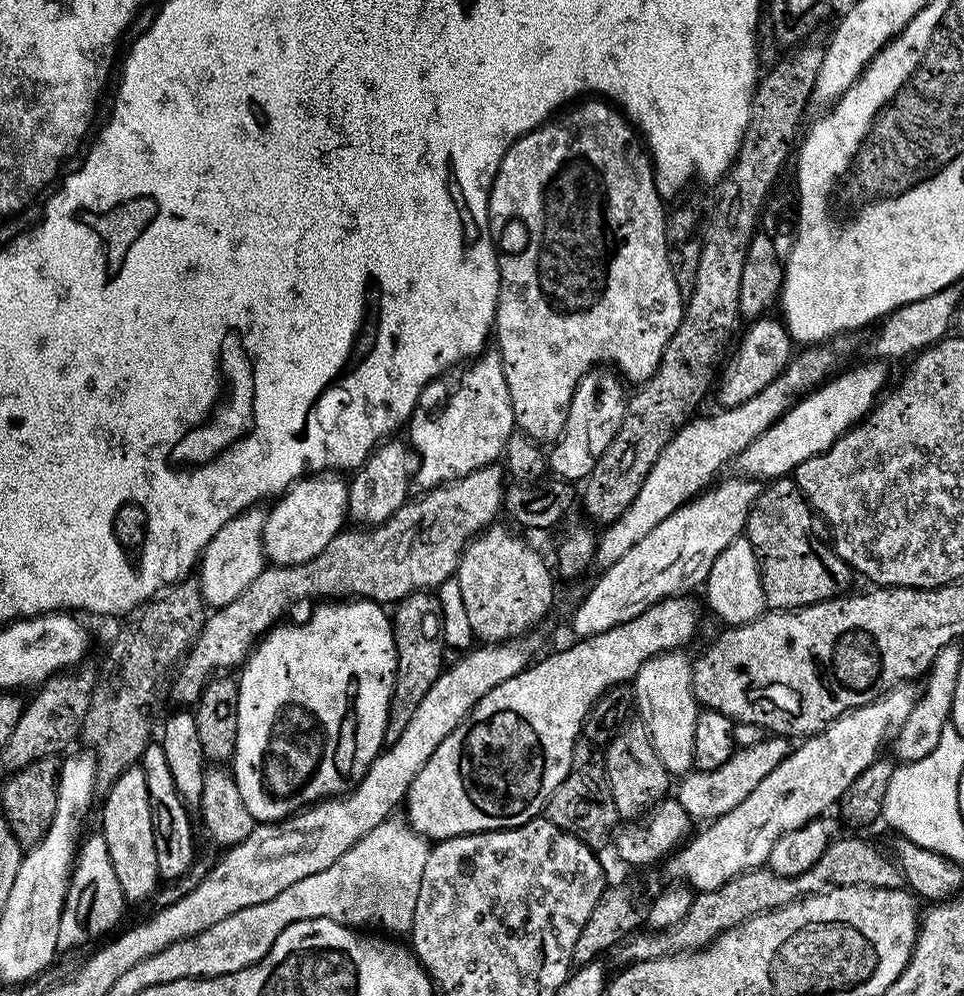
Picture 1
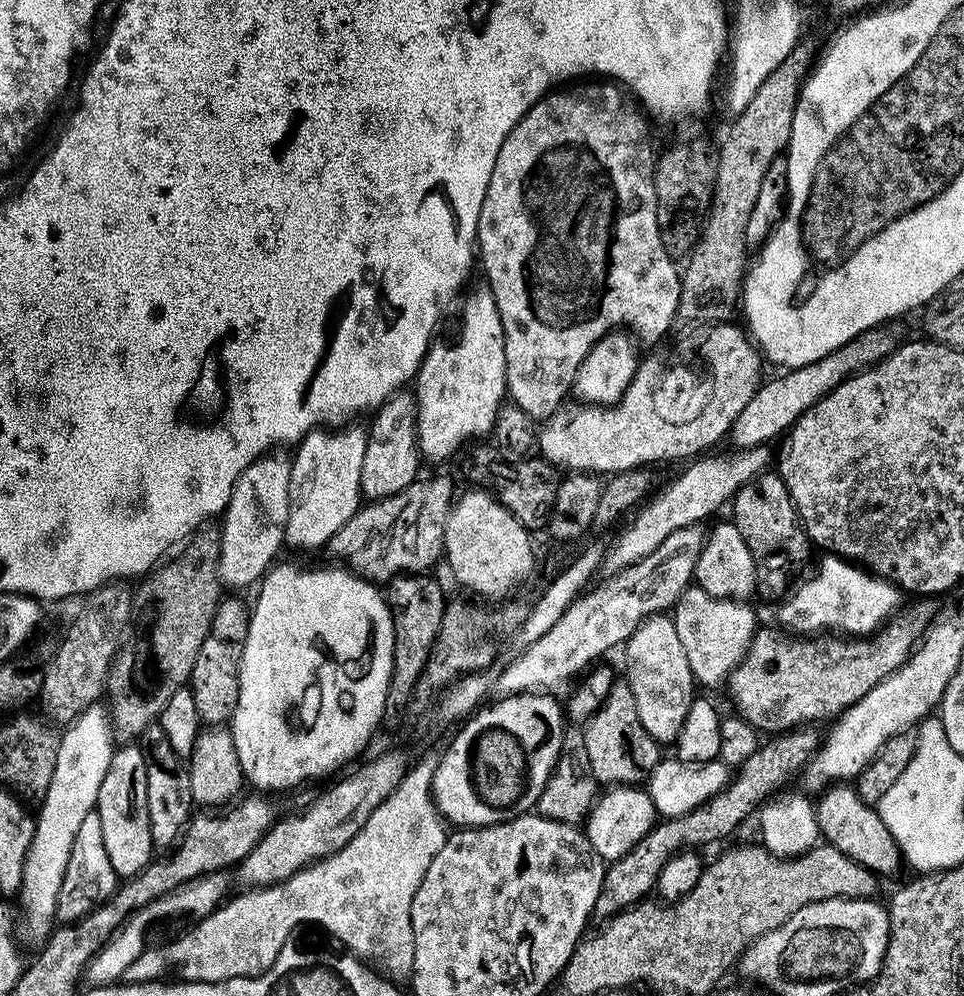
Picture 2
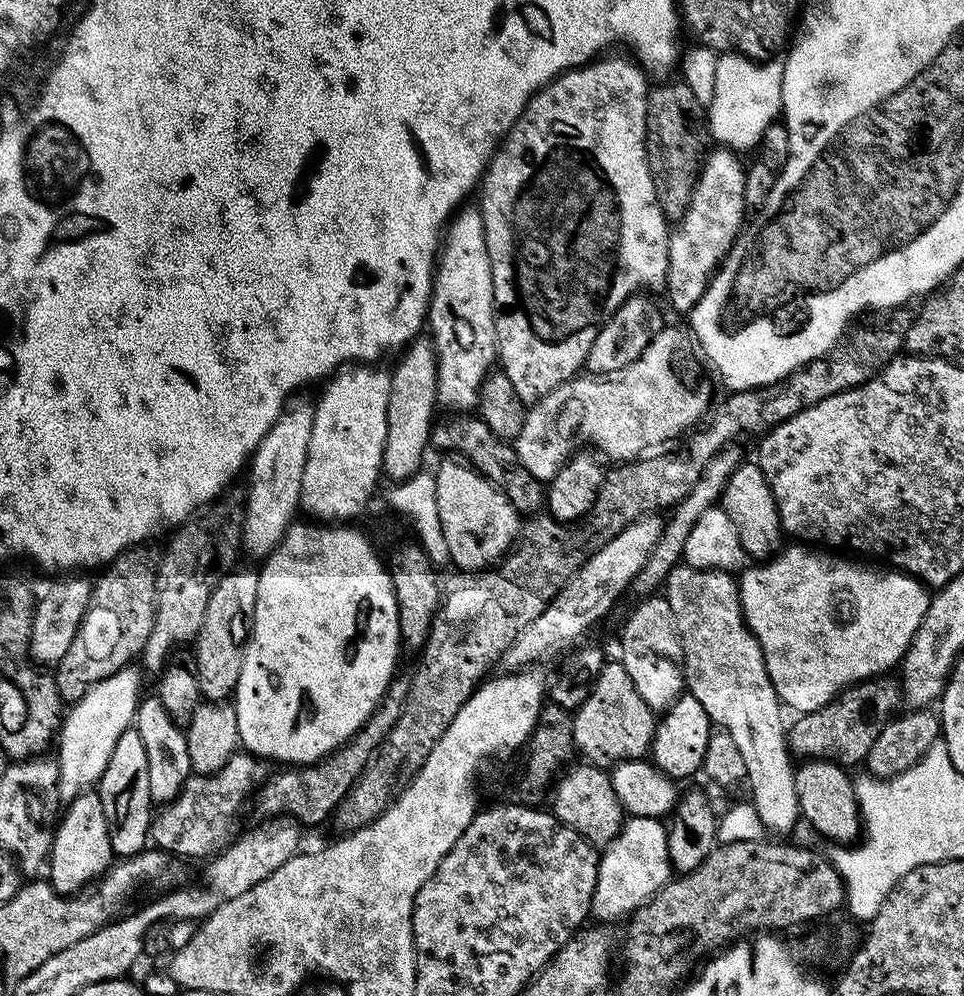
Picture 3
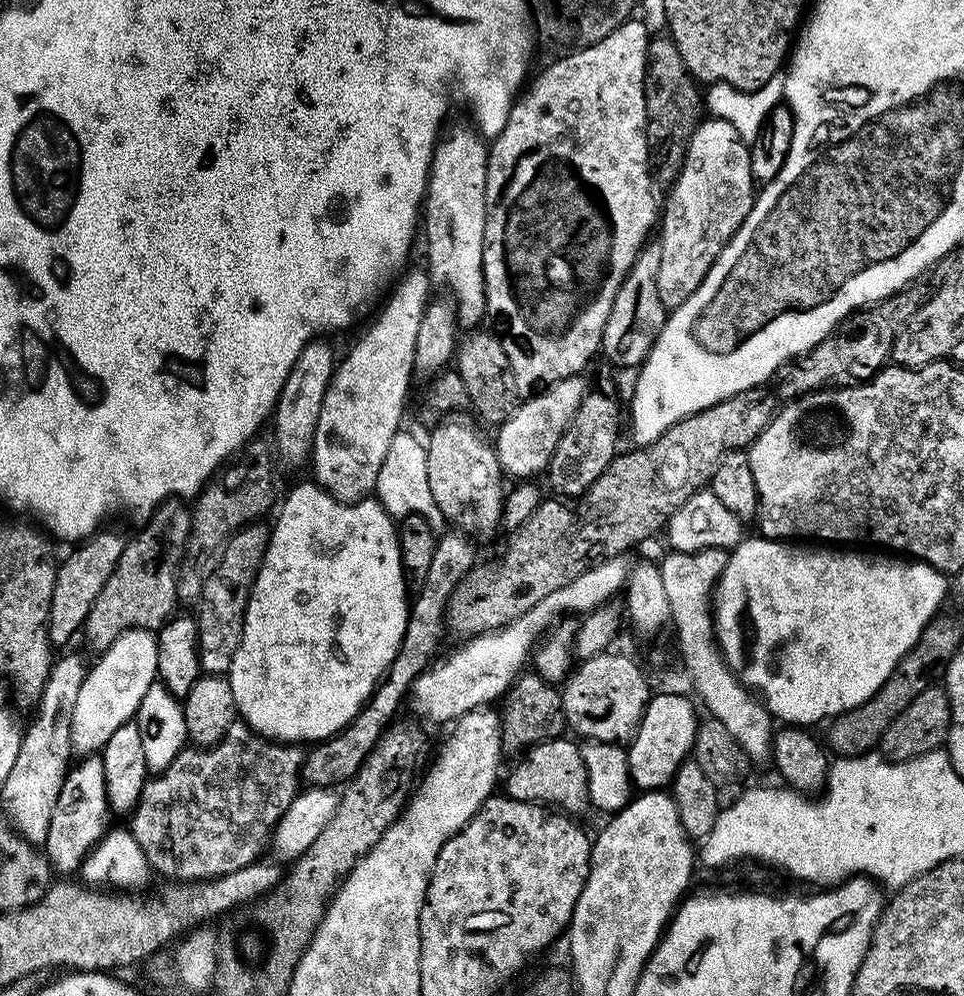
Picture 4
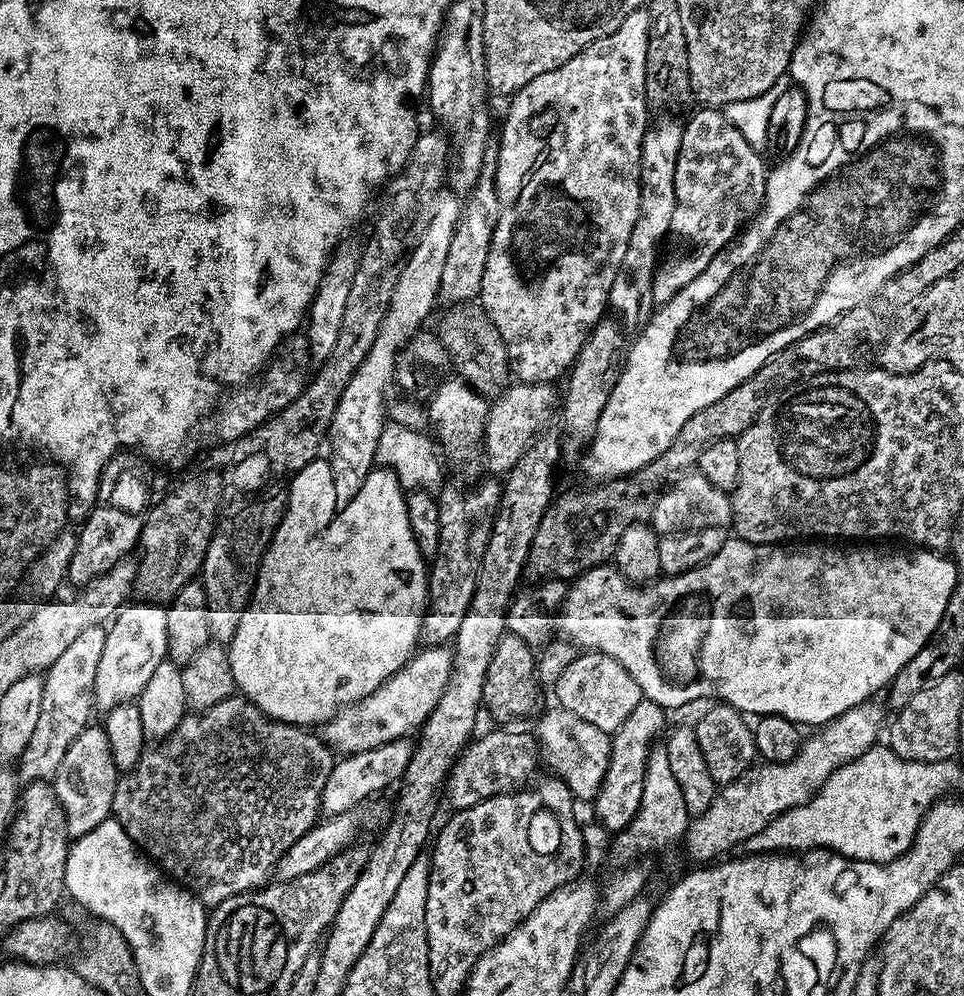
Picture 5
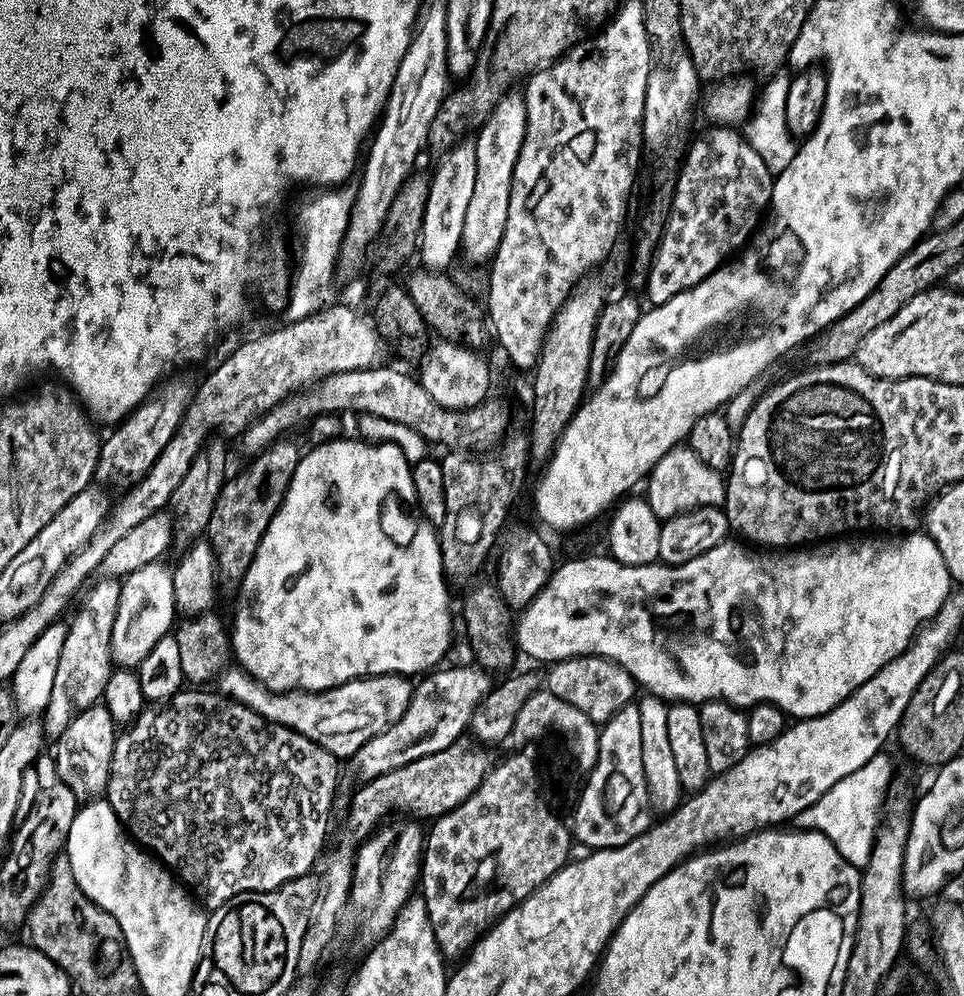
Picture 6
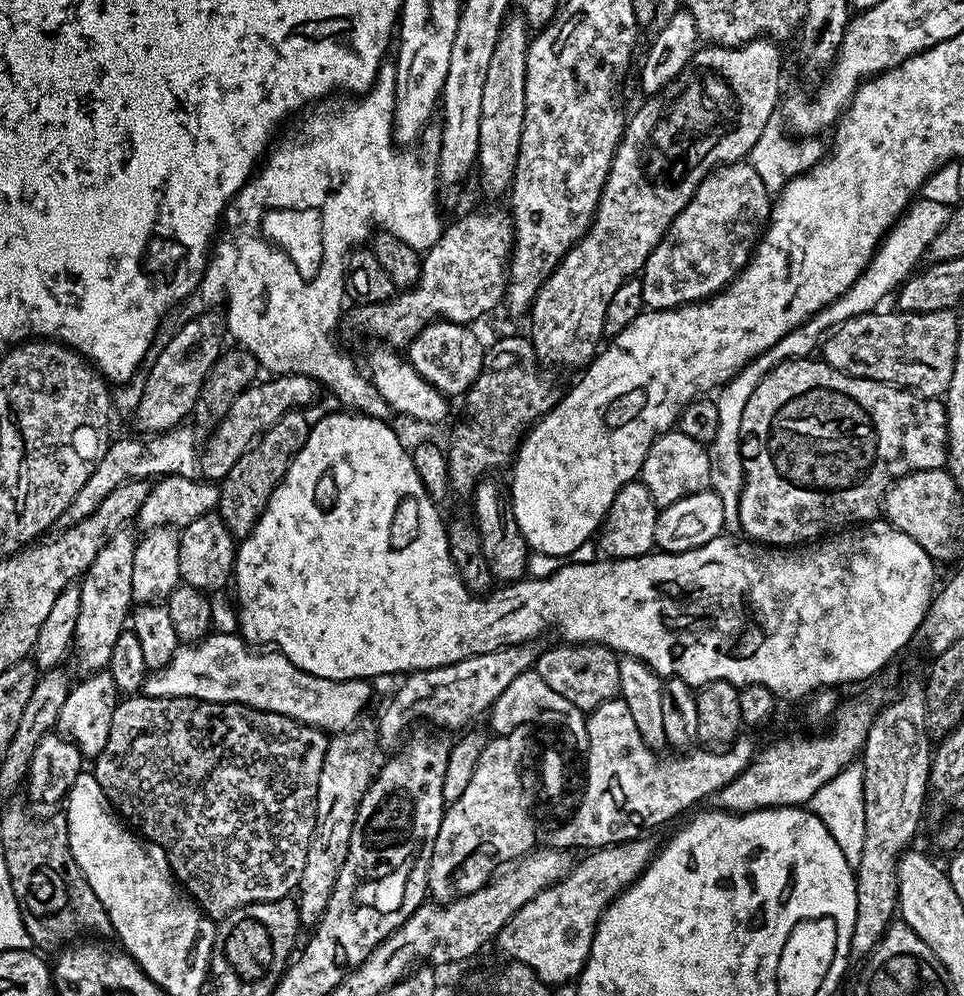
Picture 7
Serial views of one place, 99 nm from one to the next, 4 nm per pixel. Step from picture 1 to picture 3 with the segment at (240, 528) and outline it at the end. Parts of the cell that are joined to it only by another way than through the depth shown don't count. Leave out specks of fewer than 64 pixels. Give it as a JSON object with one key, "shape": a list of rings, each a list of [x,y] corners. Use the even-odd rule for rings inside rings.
{"shape":[[[296,394],[289,399],[288,403],[284,405],[284,411],[281,412],[280,417],[274,422],[274,426],[270,431],[264,435],[262,442],[256,447],[255,452],[250,457],[250,469],[252,473],[248,476],[248,500],[244,504],[244,523],[242,525],[242,548],[246,553],[249,552],[252,556],[260,556],[259,558],[266,558],[271,554],[279,544],[284,541],[284,535],[288,533],[288,528],[297,519],[296,512],[300,508],[300,487],[302,486],[302,470],[306,466],[306,458],[308,457],[308,447],[310,446],[310,434],[312,433],[312,414],[314,411],[313,401],[307,400],[304,394]]]}

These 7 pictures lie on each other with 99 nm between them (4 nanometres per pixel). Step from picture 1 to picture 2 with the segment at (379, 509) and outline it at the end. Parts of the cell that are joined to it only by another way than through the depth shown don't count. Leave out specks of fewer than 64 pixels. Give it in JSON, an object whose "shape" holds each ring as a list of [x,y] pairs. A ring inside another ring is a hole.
{"shape":[[[411,391],[395,392],[383,406],[376,409],[371,420],[372,428],[367,429],[366,458],[362,458],[362,482],[360,483],[363,499],[368,502],[385,500],[406,490],[406,486],[410,486],[421,475],[420,464],[422,465],[420,448],[416,444],[416,398]]]}

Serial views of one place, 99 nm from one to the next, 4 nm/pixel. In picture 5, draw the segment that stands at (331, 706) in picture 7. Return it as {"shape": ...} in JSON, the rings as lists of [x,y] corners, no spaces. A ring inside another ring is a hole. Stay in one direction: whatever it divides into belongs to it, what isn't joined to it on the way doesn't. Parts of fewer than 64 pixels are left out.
{"shape":[[[428,646],[420,651],[366,698],[344,705],[322,725],[322,739],[333,753],[351,754],[374,750],[415,733],[423,725],[446,690],[452,673],[452,653],[444,646]]]}

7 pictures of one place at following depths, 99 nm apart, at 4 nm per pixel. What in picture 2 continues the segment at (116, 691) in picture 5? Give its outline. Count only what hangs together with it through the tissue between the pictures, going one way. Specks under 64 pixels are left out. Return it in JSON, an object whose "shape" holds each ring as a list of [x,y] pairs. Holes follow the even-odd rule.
{"shape":[[[107,707],[87,708],[63,729],[54,778],[50,778],[44,799],[39,801],[40,812],[35,813],[34,842],[26,856],[26,870],[18,893],[18,901],[24,907],[24,920],[40,938],[47,937],[57,923],[58,890],[62,890],[62,878],[66,874],[66,862],[70,862],[74,837],[86,814],[95,809],[98,789],[102,786],[102,778],[106,778],[113,751],[112,721]]]}

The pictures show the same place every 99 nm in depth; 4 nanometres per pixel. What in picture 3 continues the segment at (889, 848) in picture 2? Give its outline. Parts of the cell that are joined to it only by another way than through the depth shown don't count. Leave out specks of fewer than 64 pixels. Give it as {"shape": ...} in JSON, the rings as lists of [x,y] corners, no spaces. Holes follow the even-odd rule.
{"shape":[[[804,760],[793,771],[794,790],[798,794],[801,817],[820,836],[825,836],[836,846],[848,846],[861,835],[860,807],[856,801],[853,777],[848,777],[843,767],[830,760]]]}

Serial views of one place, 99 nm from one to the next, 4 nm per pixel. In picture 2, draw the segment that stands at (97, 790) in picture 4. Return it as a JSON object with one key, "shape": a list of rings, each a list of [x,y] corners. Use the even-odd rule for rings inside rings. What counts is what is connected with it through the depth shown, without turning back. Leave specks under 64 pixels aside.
{"shape":[[[94,811],[86,814],[74,846],[70,850],[70,862],[66,862],[66,874],[62,878],[62,890],[58,890],[56,919],[60,924],[73,924],[88,916],[100,904],[105,904],[116,893],[118,877],[110,858],[106,855],[106,842],[102,842],[102,818]]]}

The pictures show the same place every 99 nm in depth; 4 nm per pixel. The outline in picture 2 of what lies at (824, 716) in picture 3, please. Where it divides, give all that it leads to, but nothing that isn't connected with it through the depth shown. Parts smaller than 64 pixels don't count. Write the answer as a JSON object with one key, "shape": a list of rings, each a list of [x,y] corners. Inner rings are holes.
{"shape":[[[816,726],[789,728],[786,732],[765,739],[759,750],[750,754],[750,758],[746,758],[746,762],[735,769],[734,778],[729,779],[727,786],[718,794],[714,794],[714,798],[702,802],[702,806],[698,806],[693,812],[670,816],[655,823],[629,853],[621,860],[607,865],[595,915],[600,918],[616,916],[639,904],[655,889],[658,874],[662,874],[662,866],[666,866],[666,862],[675,852],[696,850],[701,847],[699,844],[712,844],[715,840],[724,840],[731,832],[739,830],[743,820],[748,820],[751,816],[753,819],[757,809],[773,793],[783,789],[783,784],[791,776],[799,777],[813,754],[819,752],[822,732],[818,729]]]}

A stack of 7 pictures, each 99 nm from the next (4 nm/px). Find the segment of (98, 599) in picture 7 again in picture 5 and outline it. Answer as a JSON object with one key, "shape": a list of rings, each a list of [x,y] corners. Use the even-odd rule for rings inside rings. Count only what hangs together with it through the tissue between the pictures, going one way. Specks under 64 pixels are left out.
{"shape":[[[95,624],[82,634],[58,657],[43,673],[42,702],[38,710],[38,723],[34,725],[34,734],[30,742],[26,742],[26,750],[18,761],[18,776],[21,781],[51,781],[55,777],[58,766],[62,766],[62,758],[66,750],[70,750],[70,742],[82,730],[89,727],[88,720],[94,713],[94,682],[98,674],[98,661],[102,658],[102,649],[106,647],[106,631]]]}

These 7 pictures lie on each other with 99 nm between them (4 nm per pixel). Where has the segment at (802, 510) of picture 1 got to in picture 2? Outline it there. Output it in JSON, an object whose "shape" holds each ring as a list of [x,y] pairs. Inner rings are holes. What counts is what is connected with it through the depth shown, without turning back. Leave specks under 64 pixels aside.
{"shape":[[[765,470],[736,491],[730,501],[731,508],[730,523],[736,527],[738,534],[742,534],[742,542],[746,542],[756,563],[759,599],[779,601],[793,583],[792,564],[806,563],[810,549],[809,538],[800,524],[800,515],[792,505],[786,482],[782,482],[779,471]]]}

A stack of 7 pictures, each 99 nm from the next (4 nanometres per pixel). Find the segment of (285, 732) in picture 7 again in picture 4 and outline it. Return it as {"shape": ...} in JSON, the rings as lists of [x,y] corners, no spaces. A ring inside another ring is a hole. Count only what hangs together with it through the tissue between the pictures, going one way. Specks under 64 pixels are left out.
{"shape":[[[234,722],[226,730],[226,734],[210,748],[199,746],[185,746],[174,758],[174,762],[166,768],[164,772],[155,773],[151,778],[145,780],[144,789],[140,795],[140,800],[136,804],[136,809],[130,813],[130,831],[132,837],[138,842],[138,846],[144,852],[149,865],[156,868],[166,876],[176,882],[195,882],[197,880],[217,880],[224,874],[230,874],[234,870],[242,870],[248,864],[252,864],[261,859],[260,851],[266,848],[269,843],[272,830],[276,823],[286,814],[290,802],[298,795],[298,789],[301,787],[300,771],[304,765],[306,752],[303,747],[295,744],[286,744],[279,740],[269,740],[266,736],[260,736],[250,725],[243,722]]]}

